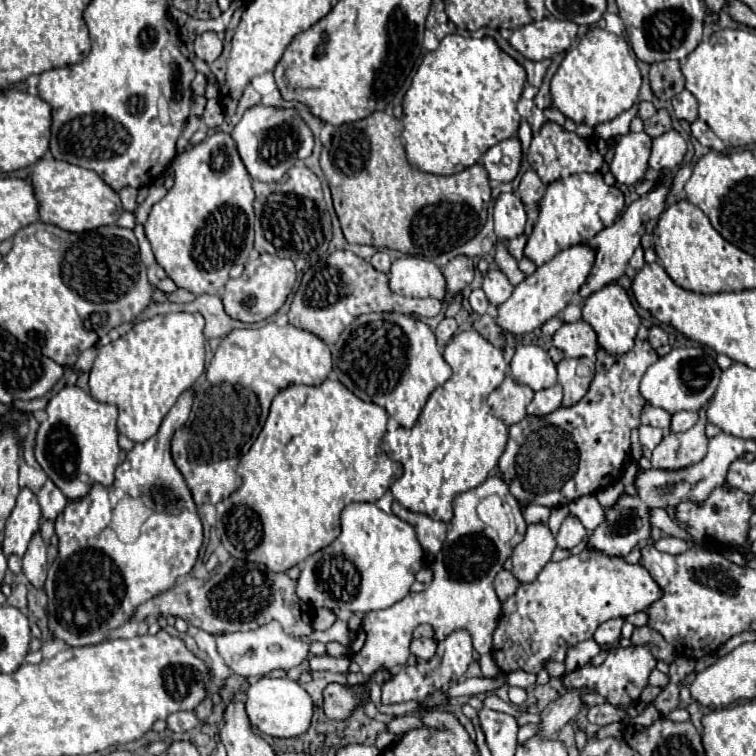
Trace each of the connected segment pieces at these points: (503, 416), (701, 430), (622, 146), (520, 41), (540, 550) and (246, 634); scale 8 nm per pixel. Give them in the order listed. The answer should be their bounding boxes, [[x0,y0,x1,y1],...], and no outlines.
[[489,375,533,427],[651,409,707,469],[609,131,651,185],[509,21,579,61],[513,523,557,583],[215,621,309,677]]

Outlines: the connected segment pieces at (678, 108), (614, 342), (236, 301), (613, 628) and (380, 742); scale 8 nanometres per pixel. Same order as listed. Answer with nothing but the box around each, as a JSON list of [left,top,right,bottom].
[[673,89,697,123],[583,283,641,355],[223,251,295,323],[593,619,623,647],[375,731,401,749]]

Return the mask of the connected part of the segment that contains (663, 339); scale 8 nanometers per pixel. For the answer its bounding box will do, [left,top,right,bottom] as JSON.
[649,327,667,349]

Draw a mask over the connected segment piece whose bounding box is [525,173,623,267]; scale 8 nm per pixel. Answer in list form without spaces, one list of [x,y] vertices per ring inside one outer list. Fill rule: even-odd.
[[[579,173],[549,183],[539,209],[539,219],[525,247],[525,255],[535,261],[537,267],[553,259],[559,251],[587,243],[593,235],[597,235],[597,231],[613,225],[623,211],[623,193],[617,187],[605,185],[601,173]]]

